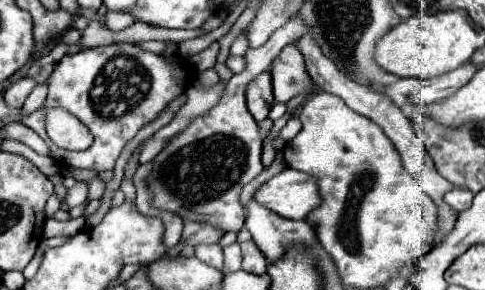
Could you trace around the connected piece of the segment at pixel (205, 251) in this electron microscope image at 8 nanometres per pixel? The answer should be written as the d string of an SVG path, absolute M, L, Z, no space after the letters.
M199 244L195 246L195 256L217 270L223 268L223 250L219 244Z

